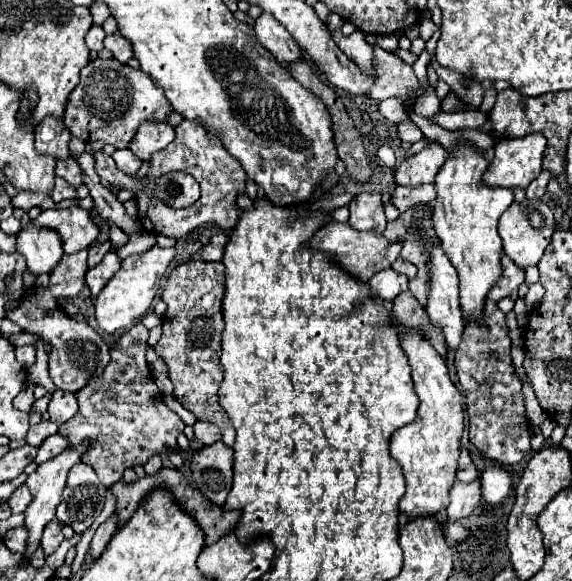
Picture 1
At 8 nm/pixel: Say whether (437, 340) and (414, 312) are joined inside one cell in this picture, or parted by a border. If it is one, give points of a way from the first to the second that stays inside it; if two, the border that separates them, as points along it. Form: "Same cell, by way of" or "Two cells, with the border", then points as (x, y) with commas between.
Same cell, by way of (424, 325)

